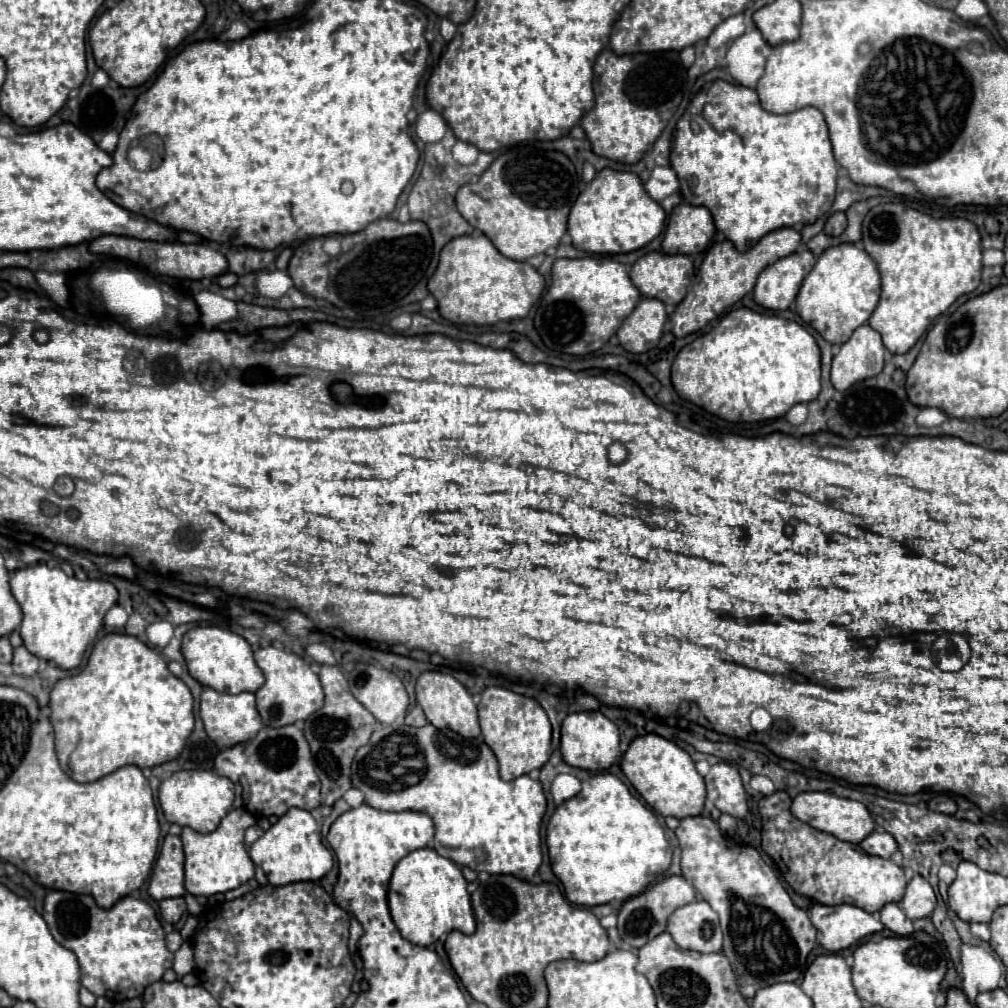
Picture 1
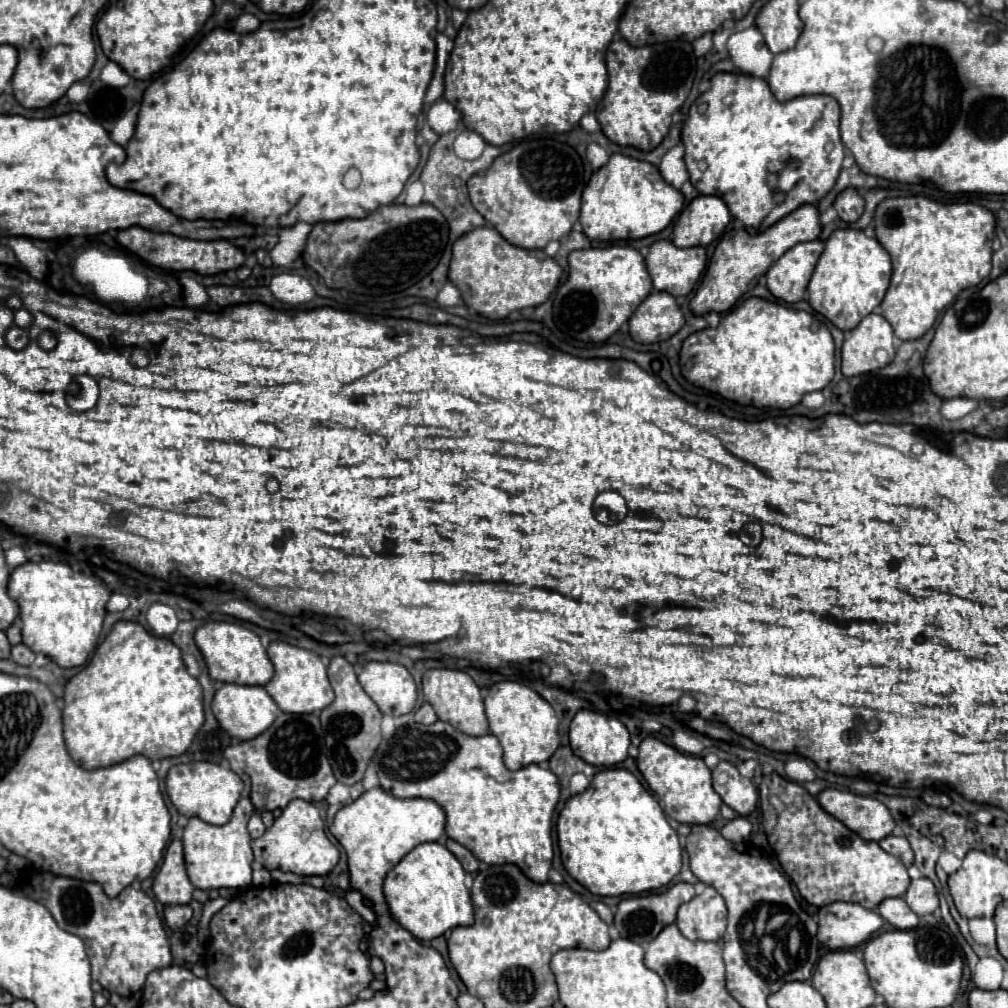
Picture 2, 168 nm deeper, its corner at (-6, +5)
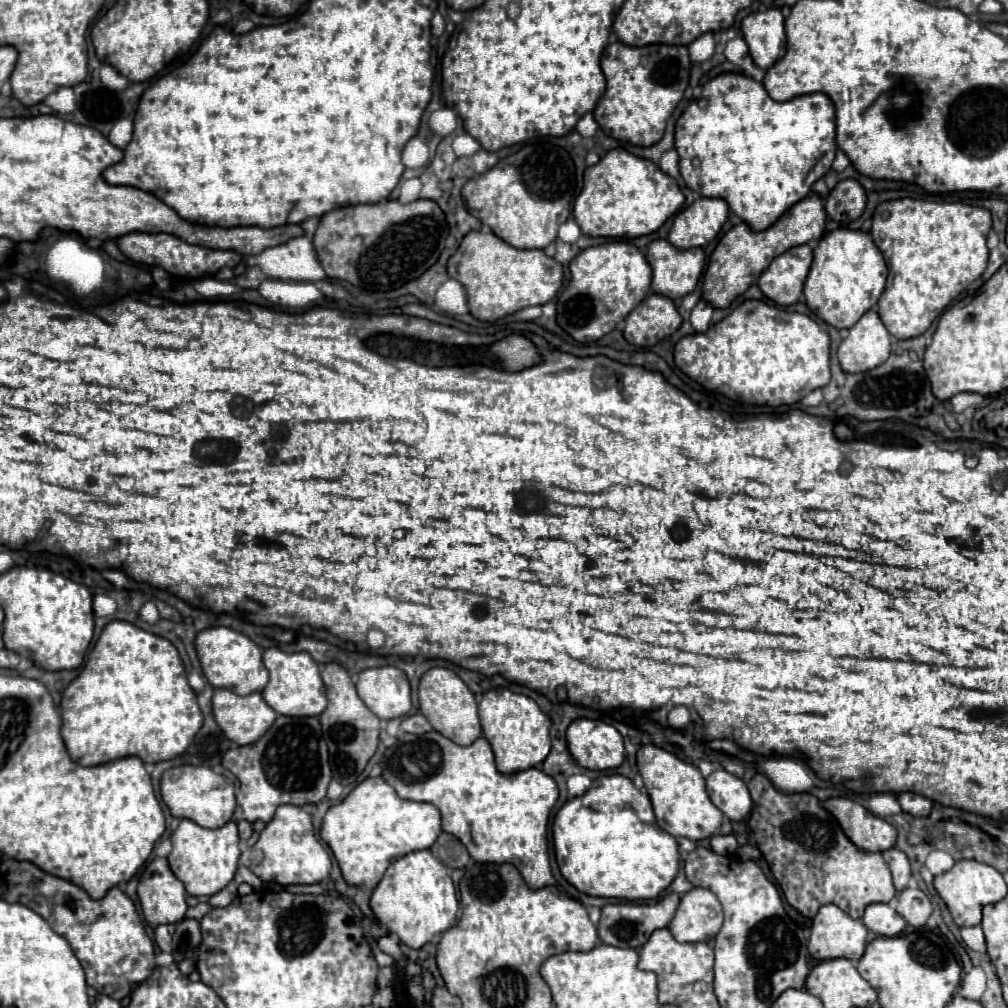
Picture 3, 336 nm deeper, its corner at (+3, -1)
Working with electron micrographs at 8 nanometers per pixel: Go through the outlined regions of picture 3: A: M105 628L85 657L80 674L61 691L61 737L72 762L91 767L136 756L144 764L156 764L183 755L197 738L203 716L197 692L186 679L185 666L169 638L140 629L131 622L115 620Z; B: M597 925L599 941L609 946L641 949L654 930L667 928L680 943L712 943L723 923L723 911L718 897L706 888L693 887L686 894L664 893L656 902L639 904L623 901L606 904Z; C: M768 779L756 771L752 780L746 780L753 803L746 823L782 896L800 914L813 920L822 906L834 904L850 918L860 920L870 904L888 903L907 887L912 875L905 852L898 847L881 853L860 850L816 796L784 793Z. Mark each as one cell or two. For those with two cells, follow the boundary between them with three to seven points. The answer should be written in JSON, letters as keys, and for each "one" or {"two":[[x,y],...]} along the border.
{"A":"one","B":{"two":[[681,895],[677,908],[667,923],[667,927]]},"C":{"two":[[881,852],[890,872],[897,891]]}}

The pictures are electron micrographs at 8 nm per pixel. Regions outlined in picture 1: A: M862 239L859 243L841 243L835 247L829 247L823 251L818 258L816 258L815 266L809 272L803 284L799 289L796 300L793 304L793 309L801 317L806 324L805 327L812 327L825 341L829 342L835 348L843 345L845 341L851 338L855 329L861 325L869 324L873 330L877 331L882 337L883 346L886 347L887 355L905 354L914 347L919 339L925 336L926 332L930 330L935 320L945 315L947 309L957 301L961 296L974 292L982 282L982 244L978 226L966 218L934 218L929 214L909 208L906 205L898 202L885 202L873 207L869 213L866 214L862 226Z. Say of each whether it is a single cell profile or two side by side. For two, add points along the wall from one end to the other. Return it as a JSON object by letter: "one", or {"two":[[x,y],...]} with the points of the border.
{"A":{"two":[[860,244],[876,265],[880,276],[880,295],[878,302],[867,319],[868,323]]}}

